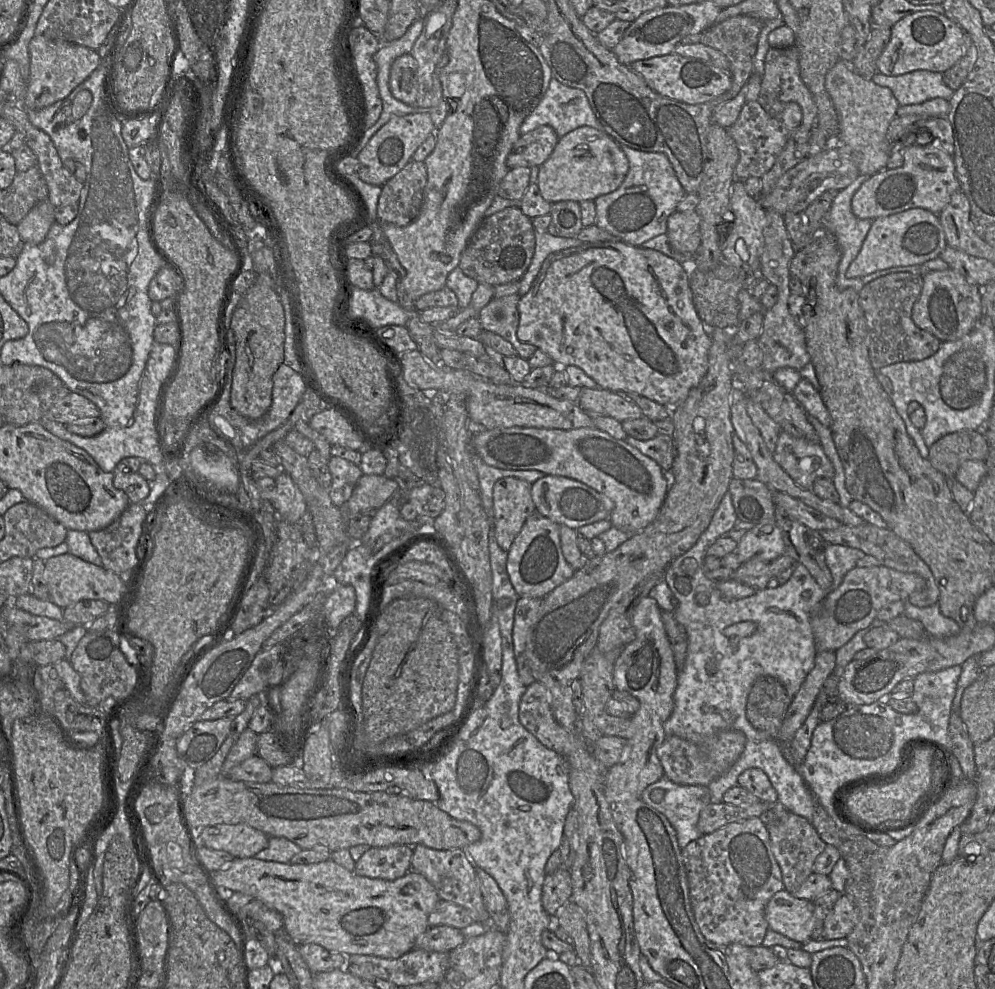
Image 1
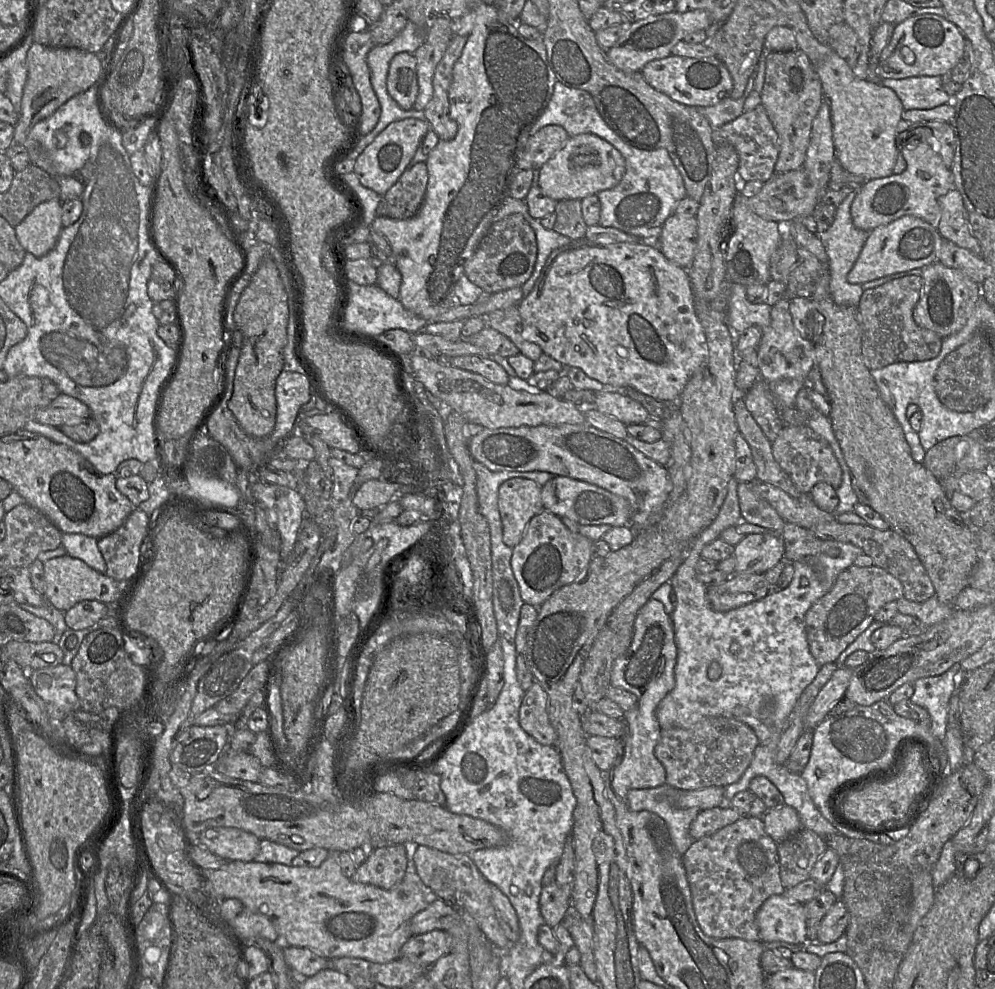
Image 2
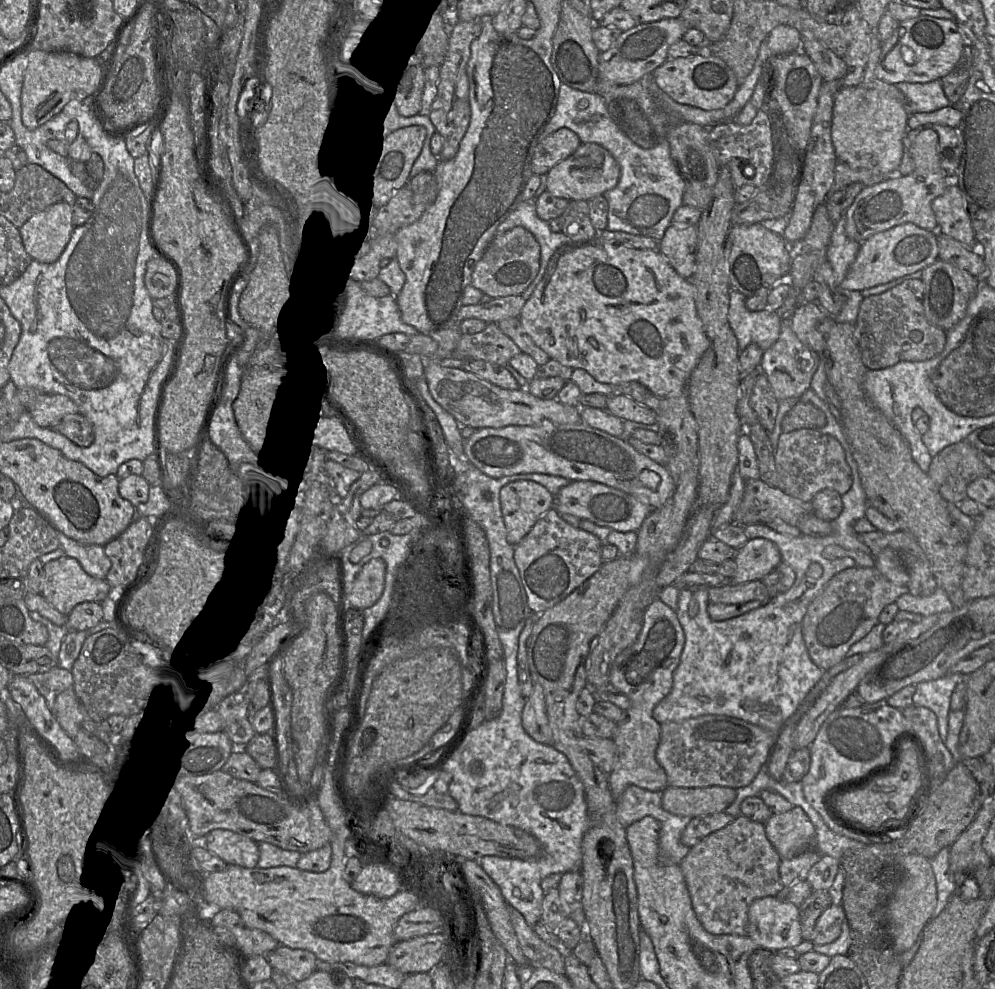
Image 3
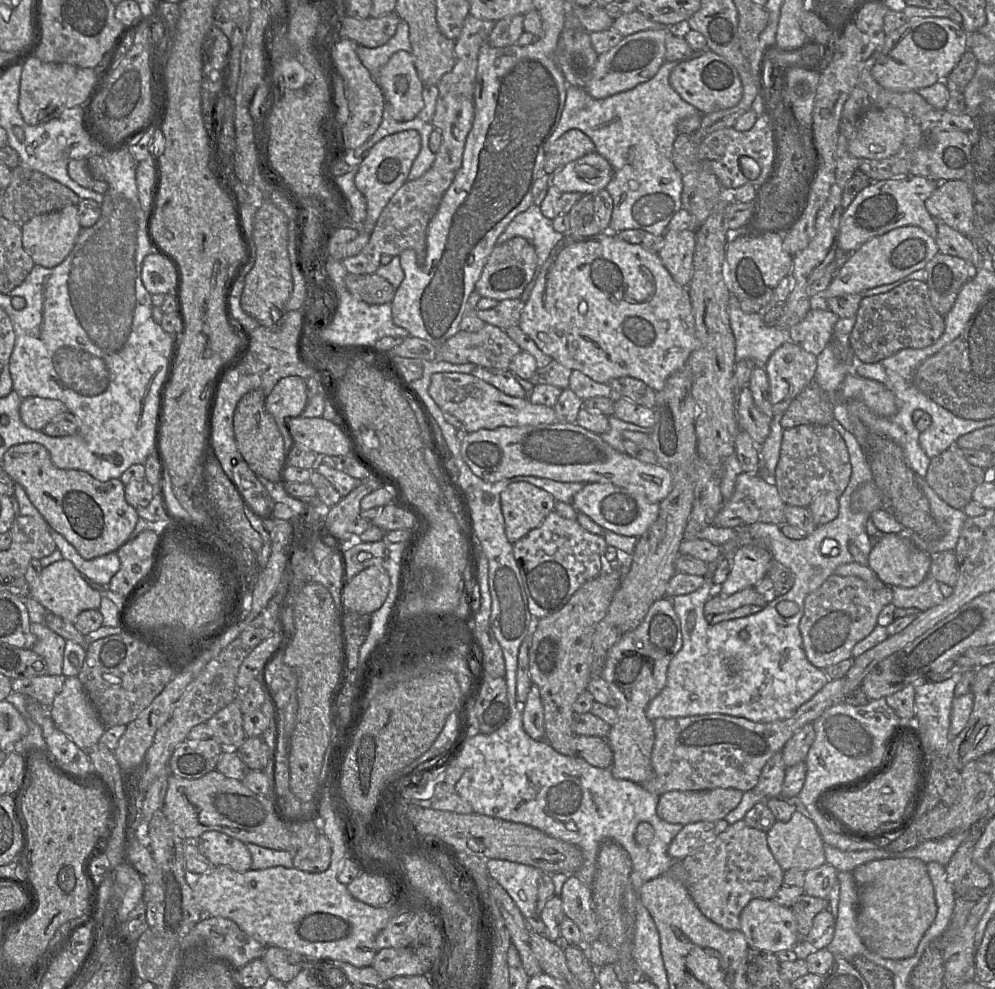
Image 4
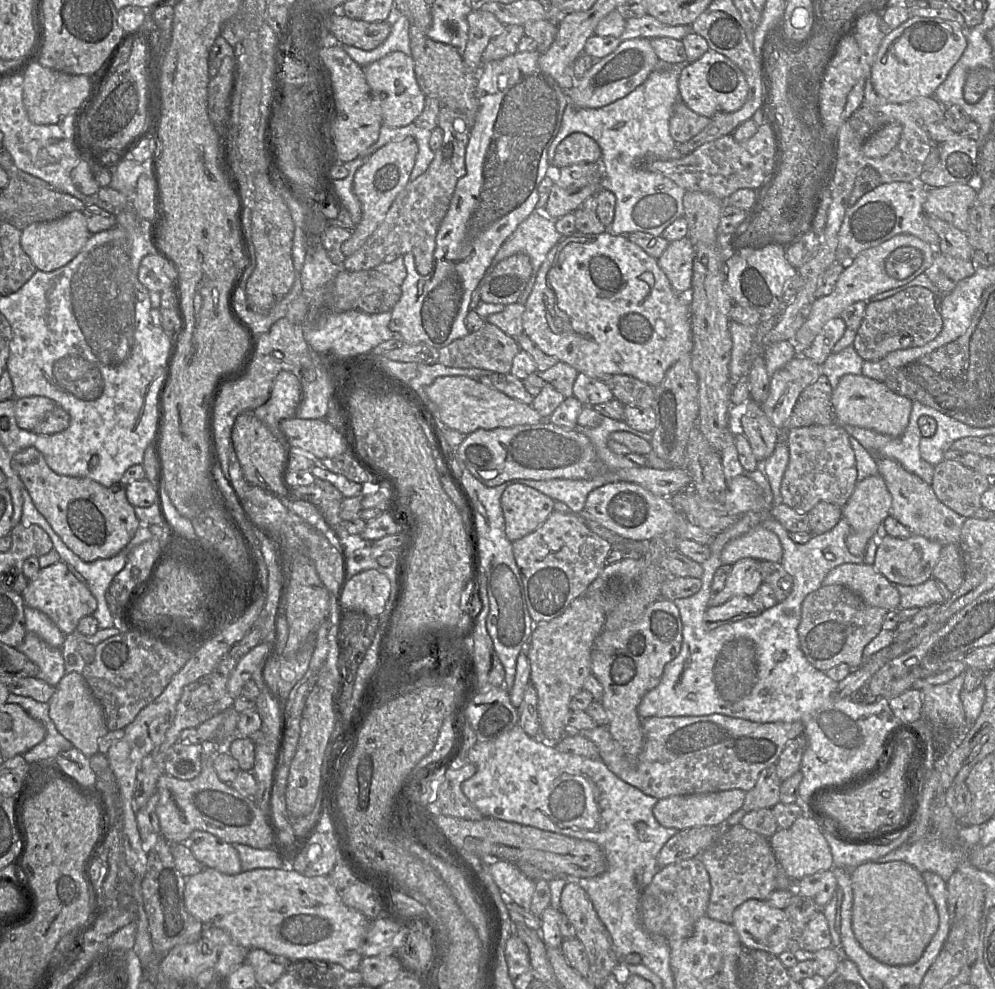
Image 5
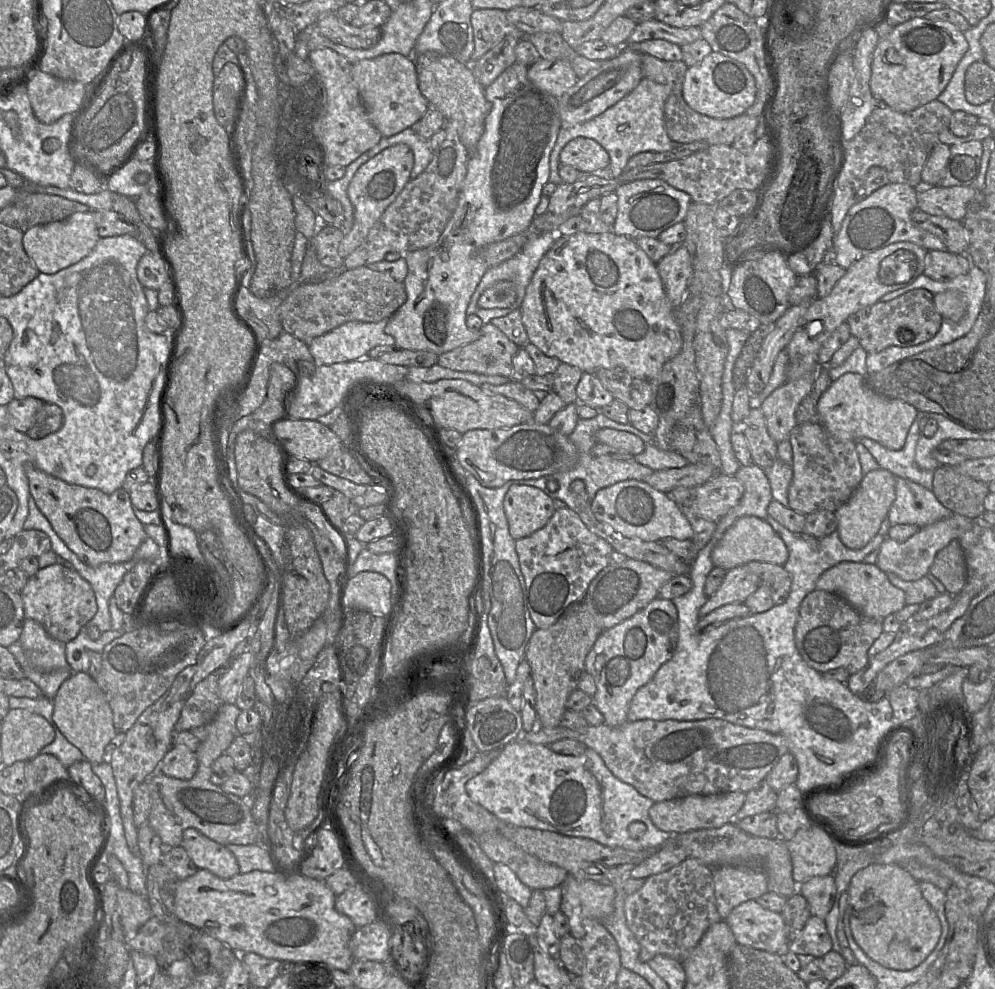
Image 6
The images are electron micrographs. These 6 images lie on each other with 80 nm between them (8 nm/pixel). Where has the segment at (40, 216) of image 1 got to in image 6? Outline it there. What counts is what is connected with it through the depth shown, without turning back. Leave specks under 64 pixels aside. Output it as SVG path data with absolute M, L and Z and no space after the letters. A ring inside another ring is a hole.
M95 211L74 213L62 221L36 225L23 233L23 248L39 272L55 274L86 257L100 236L95 223Z

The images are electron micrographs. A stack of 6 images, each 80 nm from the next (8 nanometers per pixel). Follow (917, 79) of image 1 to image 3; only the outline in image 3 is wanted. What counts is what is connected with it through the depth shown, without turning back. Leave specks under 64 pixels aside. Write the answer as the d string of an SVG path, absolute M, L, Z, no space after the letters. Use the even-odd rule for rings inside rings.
M941 80L928 83L901 82L894 85L905 95L910 114L931 112L951 105L944 93Z

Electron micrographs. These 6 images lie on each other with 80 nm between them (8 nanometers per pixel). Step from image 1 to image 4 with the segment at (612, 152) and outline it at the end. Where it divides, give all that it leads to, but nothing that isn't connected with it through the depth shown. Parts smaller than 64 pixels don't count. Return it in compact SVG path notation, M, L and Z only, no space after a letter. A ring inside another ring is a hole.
M595 151L556 170L551 175L550 184L562 192L593 195L605 189L612 177L611 165Z

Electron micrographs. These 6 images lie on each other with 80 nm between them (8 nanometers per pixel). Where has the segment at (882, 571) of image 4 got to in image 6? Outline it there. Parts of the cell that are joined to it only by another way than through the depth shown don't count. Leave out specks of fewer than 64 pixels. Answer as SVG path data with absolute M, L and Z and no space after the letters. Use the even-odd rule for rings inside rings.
M959 514L935 522L921 528L909 539L903 542L886 537L878 550L876 566L885 573L892 573L905 581L916 581L926 576L936 554L953 540L971 530L977 519L971 519Z

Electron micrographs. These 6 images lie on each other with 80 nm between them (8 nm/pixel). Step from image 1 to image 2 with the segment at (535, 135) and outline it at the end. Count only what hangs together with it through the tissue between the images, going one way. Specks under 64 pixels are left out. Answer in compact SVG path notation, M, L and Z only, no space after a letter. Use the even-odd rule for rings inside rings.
M547 125L534 133L516 161L517 170L539 170L570 138L559 125Z

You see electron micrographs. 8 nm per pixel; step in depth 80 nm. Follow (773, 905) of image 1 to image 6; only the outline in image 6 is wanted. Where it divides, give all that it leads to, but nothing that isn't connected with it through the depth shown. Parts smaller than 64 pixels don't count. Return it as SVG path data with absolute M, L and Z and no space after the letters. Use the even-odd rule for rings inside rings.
M755 900L741 903L723 921L726 921L730 927L739 945L749 946L781 956L788 951L787 926L782 914L763 908Z

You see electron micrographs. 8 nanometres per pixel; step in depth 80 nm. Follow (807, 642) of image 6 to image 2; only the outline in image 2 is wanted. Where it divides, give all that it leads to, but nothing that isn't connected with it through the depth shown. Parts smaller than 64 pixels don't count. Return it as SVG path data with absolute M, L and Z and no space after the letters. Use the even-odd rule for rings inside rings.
M852 565L842 571L832 589L818 599L805 616L807 641L816 662L820 666L835 663L840 654L875 621L874 616L881 607L902 597L902 583L878 566Z

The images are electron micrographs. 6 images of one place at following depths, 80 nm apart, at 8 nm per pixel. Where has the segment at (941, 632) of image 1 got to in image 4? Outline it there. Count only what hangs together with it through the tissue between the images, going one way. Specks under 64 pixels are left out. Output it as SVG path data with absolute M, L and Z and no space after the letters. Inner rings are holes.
M929 575L916 587L892 586L892 591L892 603L896 608L917 608L921 612L942 604L946 599L940 590L939 582Z

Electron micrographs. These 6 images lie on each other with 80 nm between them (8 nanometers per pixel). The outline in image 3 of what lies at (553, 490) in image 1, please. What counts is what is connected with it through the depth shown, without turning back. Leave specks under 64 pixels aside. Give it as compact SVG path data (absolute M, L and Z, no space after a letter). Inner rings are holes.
M571 481L555 495L554 508L559 513L574 515L598 526L609 527L619 532L637 531L651 508L638 498L621 490L594 481Z

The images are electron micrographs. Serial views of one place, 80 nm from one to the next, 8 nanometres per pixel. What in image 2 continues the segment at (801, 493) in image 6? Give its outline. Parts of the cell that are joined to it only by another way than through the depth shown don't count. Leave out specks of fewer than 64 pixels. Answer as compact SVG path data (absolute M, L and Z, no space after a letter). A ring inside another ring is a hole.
M784 425L772 442L772 454L803 494L810 495L818 482L828 483L835 489L842 482L842 469L830 445L807 425Z

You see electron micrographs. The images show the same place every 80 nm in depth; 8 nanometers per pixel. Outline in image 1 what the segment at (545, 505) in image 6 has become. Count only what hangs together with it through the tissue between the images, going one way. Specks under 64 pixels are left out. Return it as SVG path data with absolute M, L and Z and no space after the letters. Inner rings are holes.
M504 477L493 487L492 533L498 545L508 551L526 519L536 511L527 481Z

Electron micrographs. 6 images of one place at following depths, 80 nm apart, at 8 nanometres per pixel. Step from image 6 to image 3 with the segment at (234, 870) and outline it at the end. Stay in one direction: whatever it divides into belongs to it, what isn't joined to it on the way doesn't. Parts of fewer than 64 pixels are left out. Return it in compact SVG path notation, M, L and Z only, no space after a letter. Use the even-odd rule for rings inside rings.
M214 829L201 838L191 838L196 846L206 848L227 865L244 868L257 866L259 851L257 842L226 829Z

